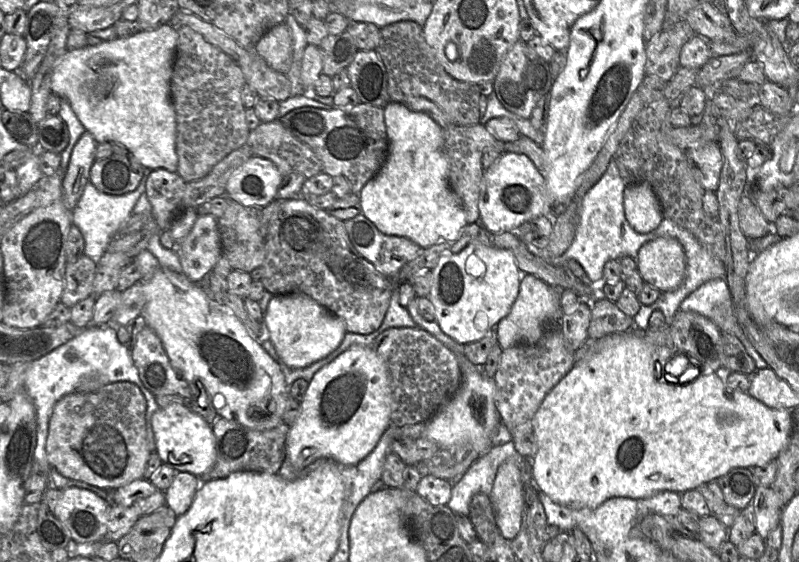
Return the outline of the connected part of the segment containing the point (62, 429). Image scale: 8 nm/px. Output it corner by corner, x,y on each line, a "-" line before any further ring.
115,382
94,392
74,391
56,402
49,420
46,456
50,467
62,476
86,482
104,490
116,490
142,479
150,456
146,433
147,402
138,386

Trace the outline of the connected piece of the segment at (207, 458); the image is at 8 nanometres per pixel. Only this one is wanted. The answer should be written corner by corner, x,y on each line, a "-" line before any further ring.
174,403
156,410
151,423
156,453
164,464
175,471
188,472
196,477
201,477
213,466
216,459
215,436
211,424
200,415
185,405

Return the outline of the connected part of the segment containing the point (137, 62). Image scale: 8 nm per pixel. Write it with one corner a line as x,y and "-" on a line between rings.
166,24
153,31
141,31
130,37
117,37
97,46
88,45
68,50
53,67
52,94
59,95
69,102
79,121
98,144
121,143
144,167
177,172
176,114
170,94
177,40
177,27

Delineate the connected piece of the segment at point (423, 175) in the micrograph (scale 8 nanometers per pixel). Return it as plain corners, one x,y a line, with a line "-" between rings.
390,102
383,109
389,141
388,154
380,170
359,194
362,213
383,234
405,237
422,249
454,241
467,225
467,219
461,200
449,185
443,128
427,114
413,111
403,103

